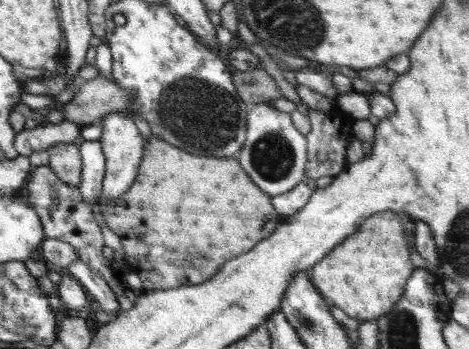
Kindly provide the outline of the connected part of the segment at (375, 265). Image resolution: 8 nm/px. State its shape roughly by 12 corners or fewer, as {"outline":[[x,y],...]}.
{"outline":[[398,212],[366,218],[311,268],[314,287],[368,321],[413,275]]}

